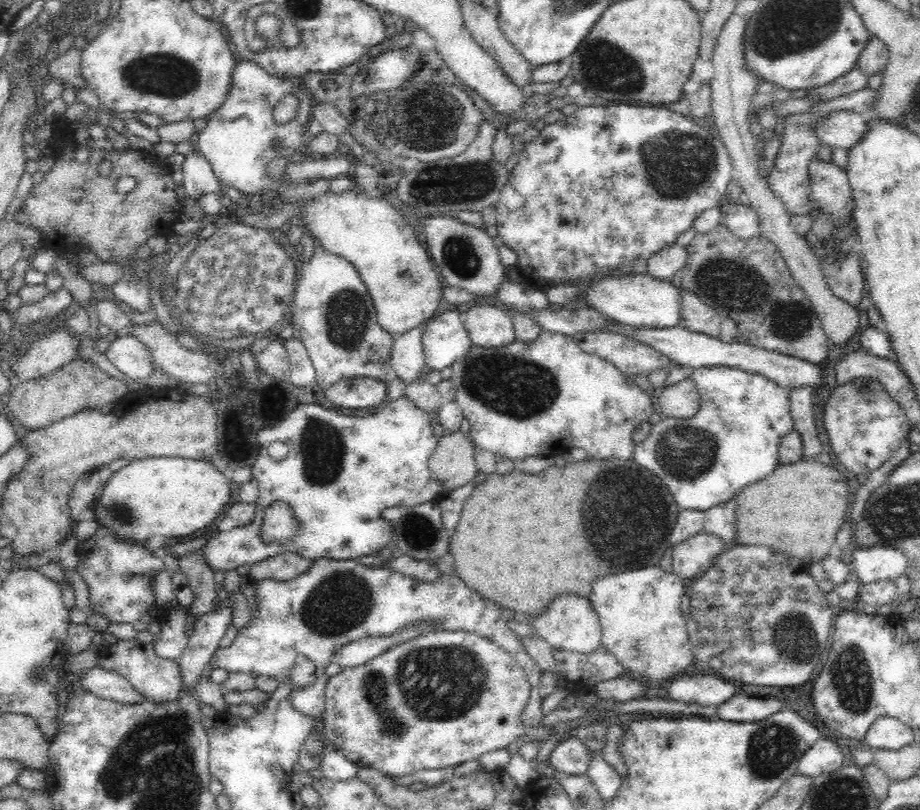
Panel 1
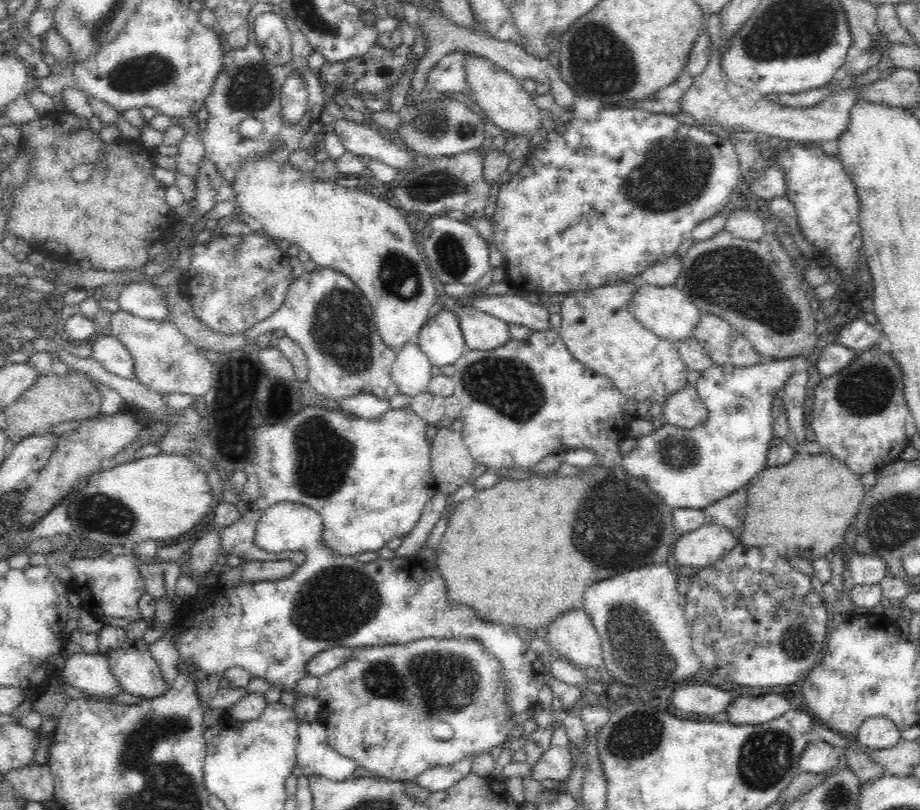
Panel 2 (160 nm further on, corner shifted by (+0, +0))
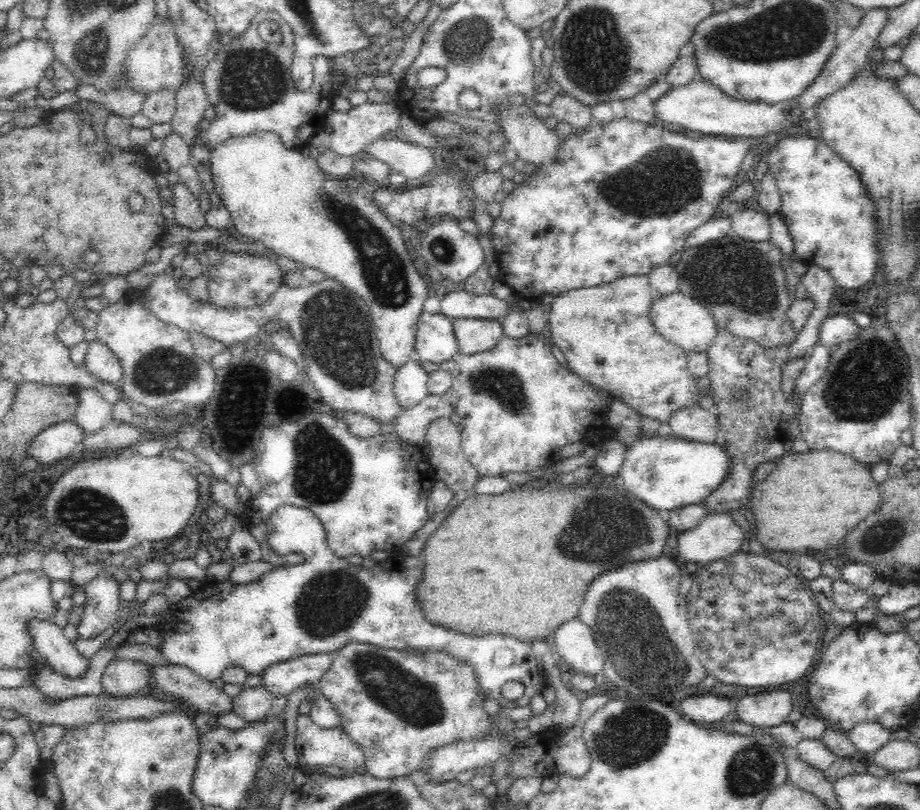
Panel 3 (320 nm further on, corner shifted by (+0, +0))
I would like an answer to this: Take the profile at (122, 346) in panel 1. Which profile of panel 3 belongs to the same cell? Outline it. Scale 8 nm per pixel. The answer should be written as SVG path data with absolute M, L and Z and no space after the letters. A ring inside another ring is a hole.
M95 340L87 342L87 353L82 366L98 381L117 386L122 378L120 359L106 344Z

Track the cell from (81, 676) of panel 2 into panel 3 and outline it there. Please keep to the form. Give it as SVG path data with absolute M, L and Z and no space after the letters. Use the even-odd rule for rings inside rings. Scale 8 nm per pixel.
M28 620L26 622L26 633L32 637L32 647L44 658L46 664L52 666L53 670L66 676L82 676L88 668L89 659L83 657L80 649L74 646L73 641L68 640L63 630L50 620Z

